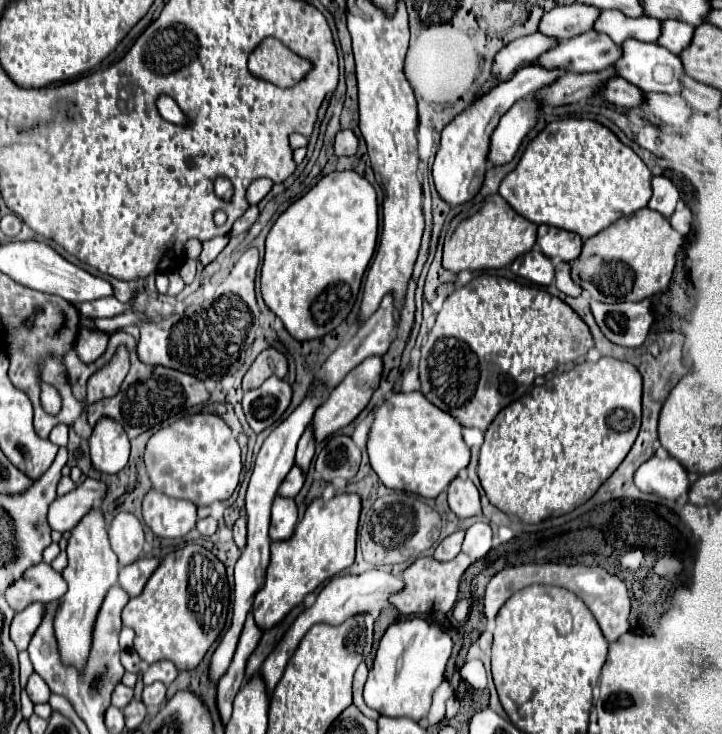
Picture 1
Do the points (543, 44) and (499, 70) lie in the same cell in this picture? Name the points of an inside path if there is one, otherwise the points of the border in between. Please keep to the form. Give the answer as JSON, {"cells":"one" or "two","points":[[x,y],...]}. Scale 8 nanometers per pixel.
{"cells":"one","points":[[519,52]]}

